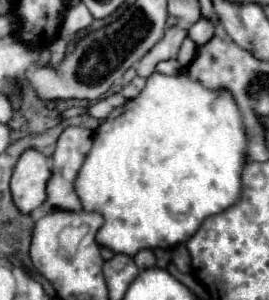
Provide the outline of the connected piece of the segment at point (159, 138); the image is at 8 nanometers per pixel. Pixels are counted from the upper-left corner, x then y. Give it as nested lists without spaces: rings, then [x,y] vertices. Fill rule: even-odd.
[[[186,71],[170,77],[152,73],[142,93],[114,109],[94,133],[94,145],[78,173],[76,191],[86,211],[98,211],[104,217],[96,241],[114,253],[134,257],[140,249],[170,249],[190,239],[206,217],[238,203],[246,163],[250,163],[246,159],[246,127],[242,127],[242,113],[228,89],[210,91],[190,79]]]

